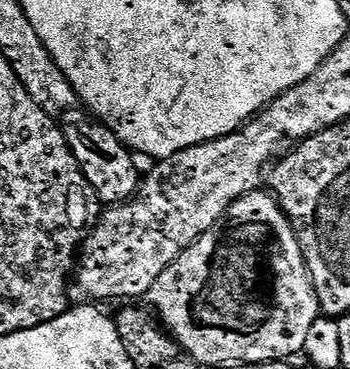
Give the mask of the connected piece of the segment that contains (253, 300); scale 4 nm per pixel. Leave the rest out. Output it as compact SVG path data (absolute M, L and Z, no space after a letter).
M275 204L273 209L265 209L261 219L235 223L231 219L227 221L221 218L215 226L219 231L219 237L215 239L211 255L207 259L207 271L203 283L189 301L191 321L195 321L195 327L203 331L219 331L219 333L227 333L229 337L235 335L239 339L249 339L251 335L255 335L259 323L261 327L265 327L269 319L273 319L279 297L287 289L287 281L305 276L307 265L302 262L303 252L291 223L278 204Z

